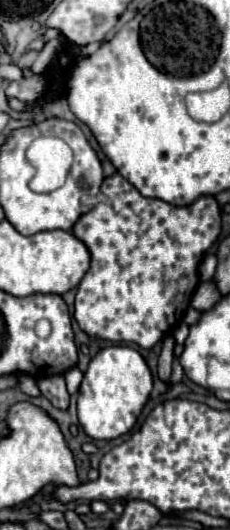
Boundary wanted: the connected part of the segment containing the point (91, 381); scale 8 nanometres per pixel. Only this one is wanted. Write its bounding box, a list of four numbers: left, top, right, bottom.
[77,345,153,439]

